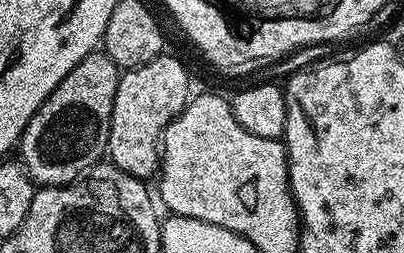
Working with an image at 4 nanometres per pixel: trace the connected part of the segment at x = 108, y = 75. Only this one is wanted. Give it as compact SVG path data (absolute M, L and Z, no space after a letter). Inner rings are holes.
M103 49L91 51L46 97L46 101L30 117L18 144L19 162L28 170L33 184L60 187L79 179L89 167L101 162L108 150L110 117L114 109L114 93L122 71Z

